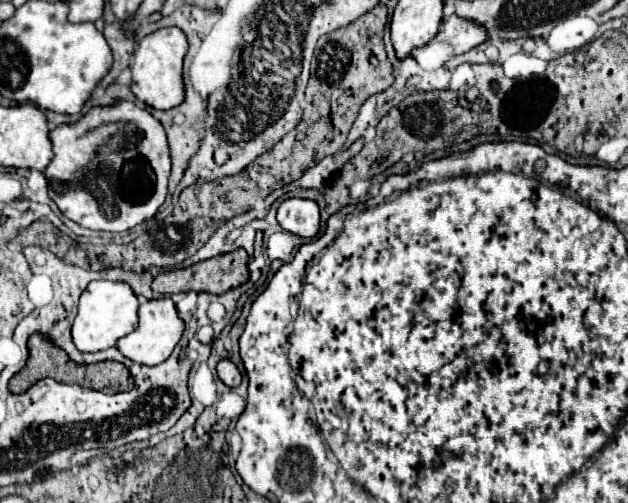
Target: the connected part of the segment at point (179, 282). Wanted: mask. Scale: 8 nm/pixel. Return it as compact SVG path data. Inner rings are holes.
M243 248L209 258L209 260L201 260L189 268L179 268L179 270L167 270L155 276L151 288L155 292L163 292L163 294L173 294L173 292L211 292L211 294L223 294L231 288L237 288L241 284L245 284L249 280L249 268L247 268L247 252Z

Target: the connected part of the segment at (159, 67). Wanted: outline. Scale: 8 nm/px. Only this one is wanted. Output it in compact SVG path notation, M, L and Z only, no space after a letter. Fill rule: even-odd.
M171 26L171 28L161 28L151 34L147 34L141 42L139 48L135 50L131 72L133 72L133 82L131 82L131 92L145 104L157 108L157 110L167 110L173 106L179 106L183 102L183 56L187 52L187 38L183 30Z

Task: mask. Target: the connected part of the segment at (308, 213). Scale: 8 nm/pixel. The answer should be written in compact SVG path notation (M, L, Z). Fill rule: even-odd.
M287 198L277 210L277 220L287 232L313 238L319 232L319 206L307 198Z

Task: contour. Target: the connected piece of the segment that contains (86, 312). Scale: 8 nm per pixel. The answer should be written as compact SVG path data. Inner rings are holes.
M97 280L91 282L85 292L81 294L79 300L79 314L73 322L73 342L81 352L99 352L99 350L107 350L111 346L117 344L119 338L131 334L135 328L139 326L139 300L135 296L135 292L131 290L131 286L127 282L111 282L111 280Z

